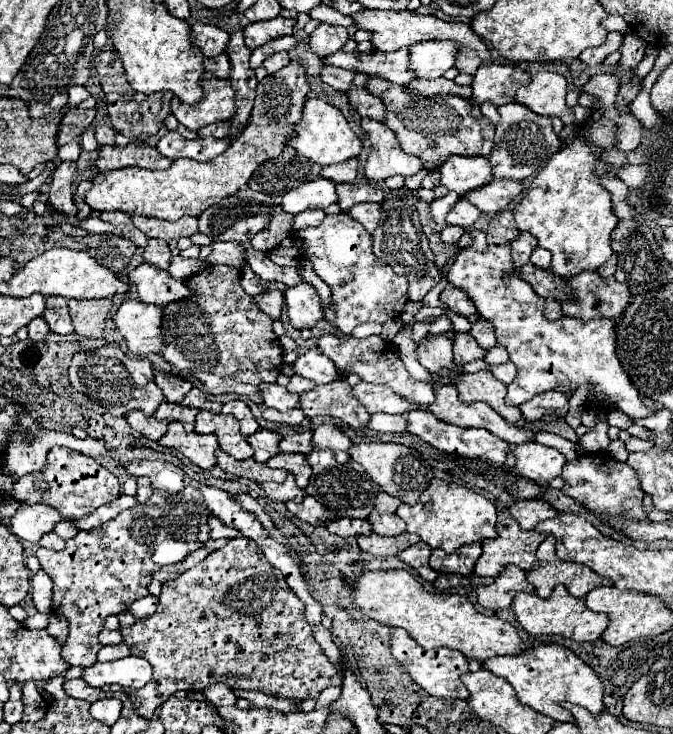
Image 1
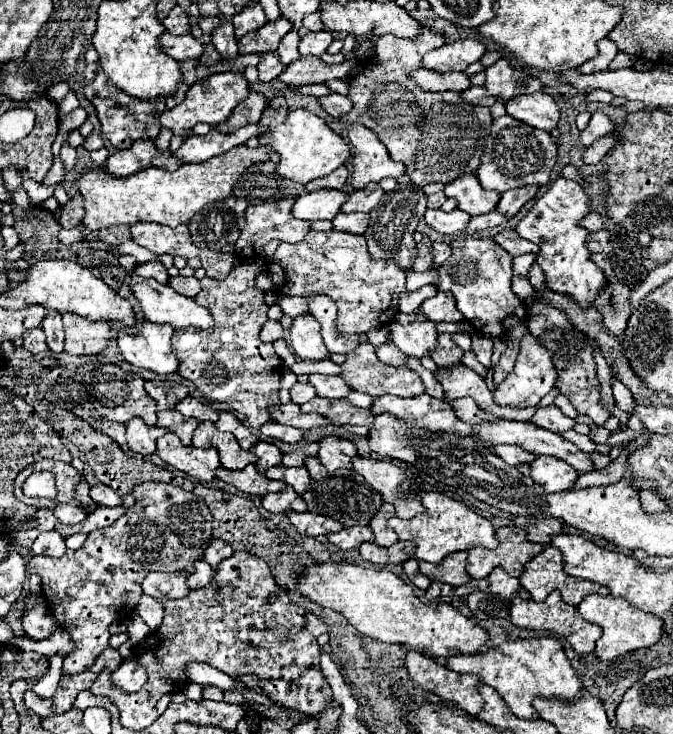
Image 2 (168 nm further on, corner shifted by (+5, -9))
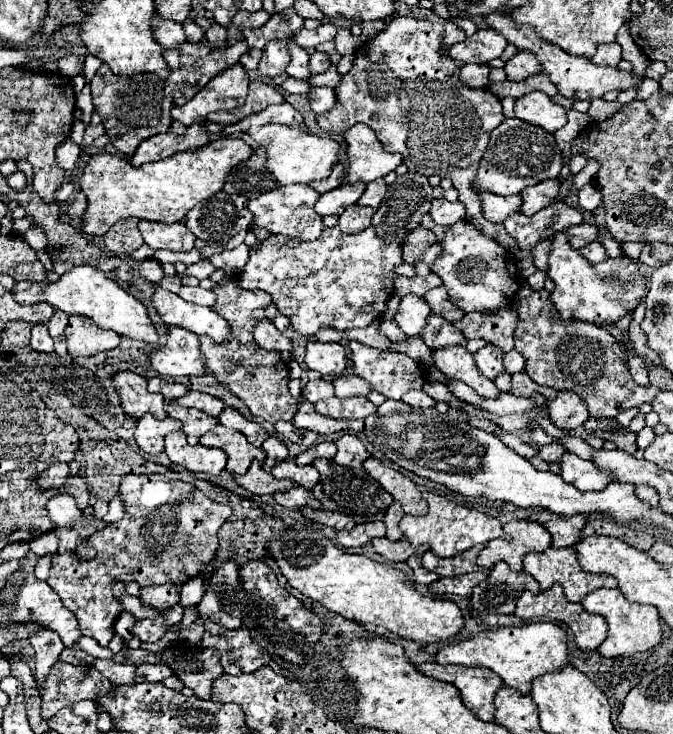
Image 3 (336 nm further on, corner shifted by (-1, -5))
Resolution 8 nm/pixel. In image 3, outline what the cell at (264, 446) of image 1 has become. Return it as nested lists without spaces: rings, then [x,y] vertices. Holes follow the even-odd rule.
[[[269,437],[263,441],[261,449],[267,453],[267,459],[263,463],[263,469],[265,471],[271,471],[277,463],[285,461],[289,457],[289,451],[287,451],[287,445],[283,441],[279,441],[277,437]]]

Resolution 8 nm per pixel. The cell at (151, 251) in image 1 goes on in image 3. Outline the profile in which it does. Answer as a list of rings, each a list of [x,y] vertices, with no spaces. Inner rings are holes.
[[[145,259],[145,261],[139,265],[139,275],[141,275],[143,279],[151,281],[151,283],[159,283],[159,281],[165,277],[165,273],[163,273],[163,269],[161,269],[161,263],[155,261],[155,259]]]

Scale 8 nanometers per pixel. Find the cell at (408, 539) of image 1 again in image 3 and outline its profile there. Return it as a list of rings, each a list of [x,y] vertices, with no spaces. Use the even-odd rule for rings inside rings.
[[[373,539],[371,545],[375,547],[375,551],[379,555],[383,555],[387,561],[407,561],[411,555],[423,555],[425,551],[429,551],[429,545],[421,545],[421,547],[413,547],[407,539],[399,539],[399,541],[389,541],[389,539]]]

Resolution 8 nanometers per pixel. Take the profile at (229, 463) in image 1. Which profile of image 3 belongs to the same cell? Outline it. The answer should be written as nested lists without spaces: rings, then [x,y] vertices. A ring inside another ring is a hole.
[[[257,459],[251,463],[245,475],[233,475],[233,479],[253,495],[271,495],[275,491],[287,491],[293,487],[291,479],[275,479],[271,473],[265,473]]]

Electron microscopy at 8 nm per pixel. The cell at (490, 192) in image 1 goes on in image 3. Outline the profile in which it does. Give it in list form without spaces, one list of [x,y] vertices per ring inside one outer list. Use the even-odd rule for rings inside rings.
[[[547,179],[541,181],[539,185],[527,187],[523,189],[519,195],[523,197],[523,205],[521,205],[521,213],[523,215],[533,215],[539,209],[547,207],[559,193],[559,181],[557,179]]]

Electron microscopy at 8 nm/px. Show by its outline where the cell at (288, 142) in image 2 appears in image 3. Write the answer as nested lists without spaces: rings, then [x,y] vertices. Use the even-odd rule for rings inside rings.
[[[263,125],[249,129],[253,141],[267,149],[267,169],[275,175],[281,185],[291,183],[311,183],[317,179],[327,179],[337,163],[337,155],[341,151],[339,143],[329,135],[313,135],[311,131],[301,131],[299,127],[291,125]]]

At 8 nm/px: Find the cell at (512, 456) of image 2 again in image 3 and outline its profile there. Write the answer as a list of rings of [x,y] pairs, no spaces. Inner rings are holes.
[[[551,443],[551,445],[543,445],[543,447],[537,449],[537,455],[539,455],[543,461],[549,461],[549,463],[557,461],[563,453],[565,453],[565,449],[563,449],[561,443]]]

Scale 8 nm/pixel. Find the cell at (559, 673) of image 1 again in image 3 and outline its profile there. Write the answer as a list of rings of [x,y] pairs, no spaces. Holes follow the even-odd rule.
[[[537,621],[531,625],[523,625],[523,627],[503,627],[495,631],[485,631],[467,641],[445,645],[437,653],[437,663],[487,667],[503,679],[503,685],[517,689],[521,695],[527,695],[531,691],[531,683],[535,677],[565,669],[565,665],[569,663],[565,641],[567,641],[567,633],[563,627],[559,627],[557,623],[549,623],[549,621]]]

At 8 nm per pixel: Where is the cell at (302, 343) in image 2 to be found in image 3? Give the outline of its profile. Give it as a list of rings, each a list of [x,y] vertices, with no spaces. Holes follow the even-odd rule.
[[[317,339],[307,343],[305,363],[311,371],[319,371],[321,375],[327,373],[341,373],[345,369],[345,347],[341,343],[321,343]]]

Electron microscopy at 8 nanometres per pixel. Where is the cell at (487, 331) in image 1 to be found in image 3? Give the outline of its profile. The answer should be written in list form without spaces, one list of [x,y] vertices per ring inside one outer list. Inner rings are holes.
[[[485,345],[483,349],[479,349],[475,353],[475,363],[479,367],[479,371],[489,377],[489,379],[495,379],[499,373],[503,373],[503,351],[495,345]]]

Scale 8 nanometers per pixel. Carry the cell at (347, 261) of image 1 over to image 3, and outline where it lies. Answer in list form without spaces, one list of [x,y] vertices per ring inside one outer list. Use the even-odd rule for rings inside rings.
[[[339,227],[323,229],[321,237],[311,243],[301,243],[297,247],[287,247],[283,235],[271,237],[259,247],[251,247],[249,261],[239,275],[239,285],[243,289],[263,289],[273,297],[277,309],[291,317],[291,325],[297,333],[313,337],[319,327],[329,325],[335,329],[359,329],[371,325],[375,319],[381,319],[387,311],[387,303],[395,291],[395,267],[403,263],[401,245],[381,241],[373,227],[367,227],[361,233],[347,235]]]

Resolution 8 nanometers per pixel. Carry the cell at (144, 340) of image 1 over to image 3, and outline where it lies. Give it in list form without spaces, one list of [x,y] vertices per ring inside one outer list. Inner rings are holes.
[[[167,327],[167,343],[147,353],[153,369],[161,375],[183,377],[205,373],[199,353],[199,337],[183,327]]]

